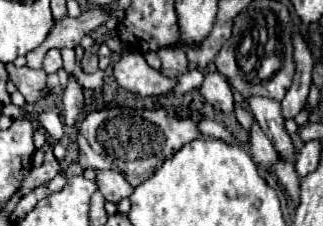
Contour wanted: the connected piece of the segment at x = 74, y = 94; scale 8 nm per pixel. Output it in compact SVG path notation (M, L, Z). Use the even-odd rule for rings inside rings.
M69 76L69 84L67 84L67 92L63 96L63 124L65 126L75 126L81 112L83 112L83 88L77 84L77 80L73 76Z

